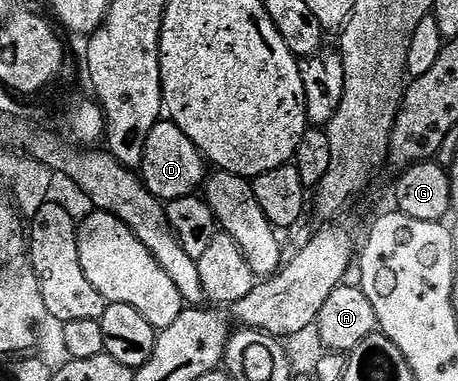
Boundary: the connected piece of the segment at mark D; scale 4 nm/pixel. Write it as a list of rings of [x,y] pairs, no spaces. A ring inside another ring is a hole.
[[[171,120],[157,121],[143,148],[139,177],[156,198],[168,204],[180,198],[192,198],[204,187],[206,159],[197,145]]]

